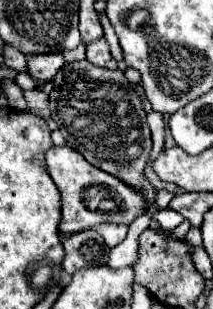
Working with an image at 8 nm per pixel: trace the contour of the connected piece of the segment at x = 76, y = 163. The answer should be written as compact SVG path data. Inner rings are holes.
M67 144L51 146L45 152L45 168L61 192L59 230L63 234L81 232L81 230L87 230L87 228L91 228L95 224L103 224L103 222L129 226L137 216L141 216L145 212L143 198L137 198L137 194L133 194L133 190L129 190L129 186L125 186L123 182L117 182L117 178L113 178L111 174L105 174L103 170L85 162L85 158ZM111 196L119 198L119 206L111 200Z

